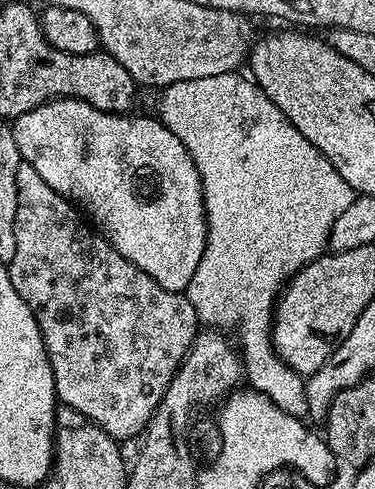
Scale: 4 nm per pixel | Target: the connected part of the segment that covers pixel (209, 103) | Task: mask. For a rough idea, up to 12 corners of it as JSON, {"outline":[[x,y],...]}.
{"outline":[[252,78],[160,92],[201,175],[187,294],[248,386],[309,409],[273,348],[285,284],[355,192]]}

